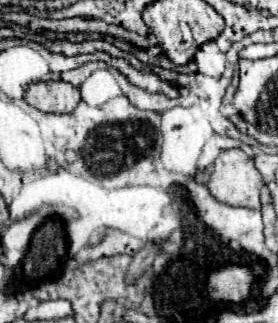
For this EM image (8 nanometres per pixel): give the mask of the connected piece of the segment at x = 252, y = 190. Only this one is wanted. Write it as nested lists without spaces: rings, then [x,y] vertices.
[[[242,149],[220,153],[212,167],[208,191],[216,201],[232,207],[260,209],[262,175]]]

